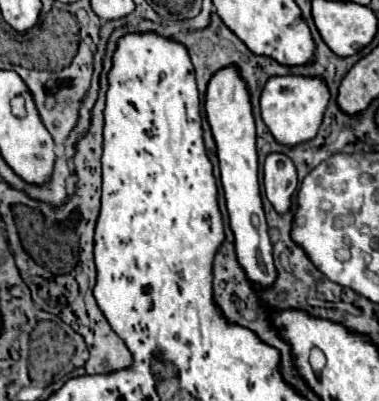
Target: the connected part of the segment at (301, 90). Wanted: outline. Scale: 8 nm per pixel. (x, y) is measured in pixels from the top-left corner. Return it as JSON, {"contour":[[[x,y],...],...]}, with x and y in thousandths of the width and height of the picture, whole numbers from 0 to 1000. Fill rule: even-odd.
{"contour":[[[720,192],[689,232],[689,292],[736,362],[773,372],[789,357],[821,352],[852,302],[852,277],[868,257],[868,222],[847,197],[815,192]]]}

